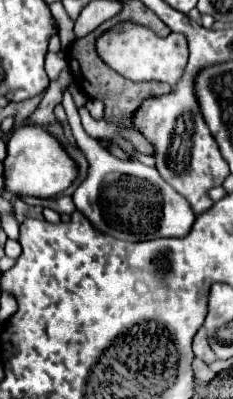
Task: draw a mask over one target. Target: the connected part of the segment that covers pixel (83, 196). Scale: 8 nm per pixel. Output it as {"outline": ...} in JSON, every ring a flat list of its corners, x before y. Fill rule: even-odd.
{"outline":[[63,90,61,104,67,112,67,120,69,120,73,138,89,160,87,178,79,184,79,188,73,194,73,202,75,202,77,210,99,232,109,234,119,240,127,240,127,242,185,236,197,218,193,208,189,206,189,202,183,196,179,196,173,190,173,186,161,178,157,168,149,168,137,160,121,160,121,158,113,156,109,150,105,150,99,144,99,140,85,134,85,130,79,122,77,106,75,106,69,90]]}

